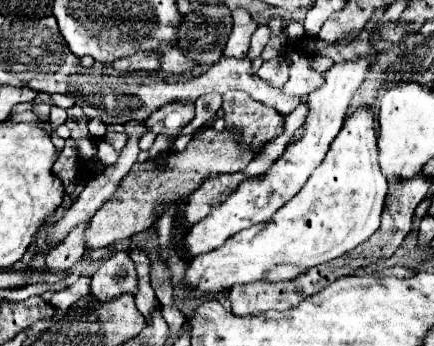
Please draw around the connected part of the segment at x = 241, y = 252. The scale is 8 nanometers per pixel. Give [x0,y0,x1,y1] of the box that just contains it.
[181,108,387,298]

